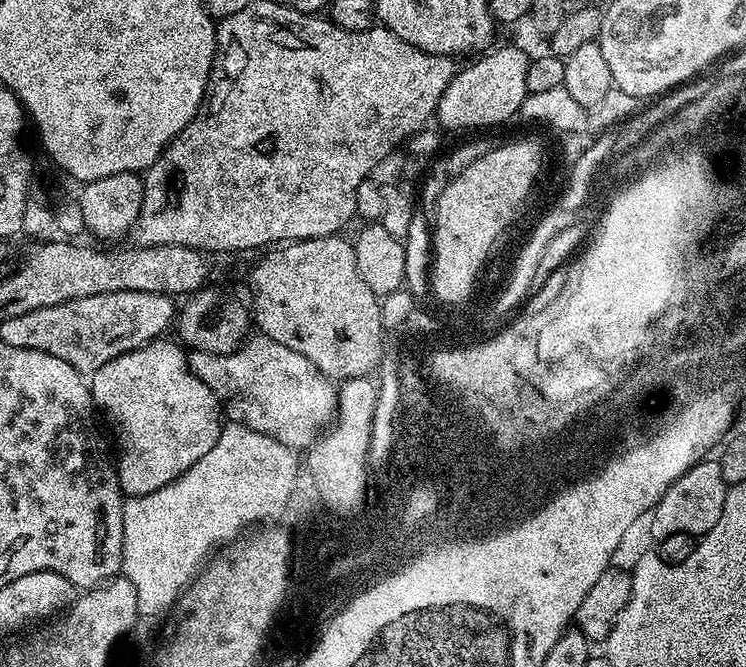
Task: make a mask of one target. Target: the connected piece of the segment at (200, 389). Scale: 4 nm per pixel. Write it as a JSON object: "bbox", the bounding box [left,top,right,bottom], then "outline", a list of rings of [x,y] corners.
{"bbox":[90,338,222,497],"outline":[[[161,338],[152,340],[149,344],[143,344],[140,348],[130,350],[126,354],[122,354],[118,358],[114,358],[110,362],[106,362],[106,366],[102,366],[98,371],[91,373],[90,387],[92,389],[92,402],[97,409],[104,411],[104,416],[110,423],[116,427],[116,440],[120,443],[120,460],[118,456],[118,475],[120,477],[120,490],[125,497],[145,496],[154,490],[158,490],[162,486],[166,486],[170,482],[174,482],[186,470],[190,470],[190,466],[194,466],[194,462],[198,462],[198,458],[202,458],[202,454],[206,454],[209,450],[214,450],[214,442],[218,442],[220,430],[222,427],[222,405],[220,399],[212,393],[210,386],[206,386],[206,382],[202,382],[188,369],[188,357],[185,349],[181,347],[175,339]]]}

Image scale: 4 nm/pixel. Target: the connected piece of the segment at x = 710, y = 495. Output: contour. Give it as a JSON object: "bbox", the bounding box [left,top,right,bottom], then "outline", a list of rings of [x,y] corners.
{"bbox":[647,458,730,542],"outline":[[[705,458],[697,462],[682,478],[678,478],[662,494],[656,507],[647,521],[652,531],[653,541],[659,542],[670,538],[670,534],[690,534],[697,538],[705,536],[722,518],[722,510],[726,506],[726,494],[730,485],[722,478],[722,466],[719,459]]]}

